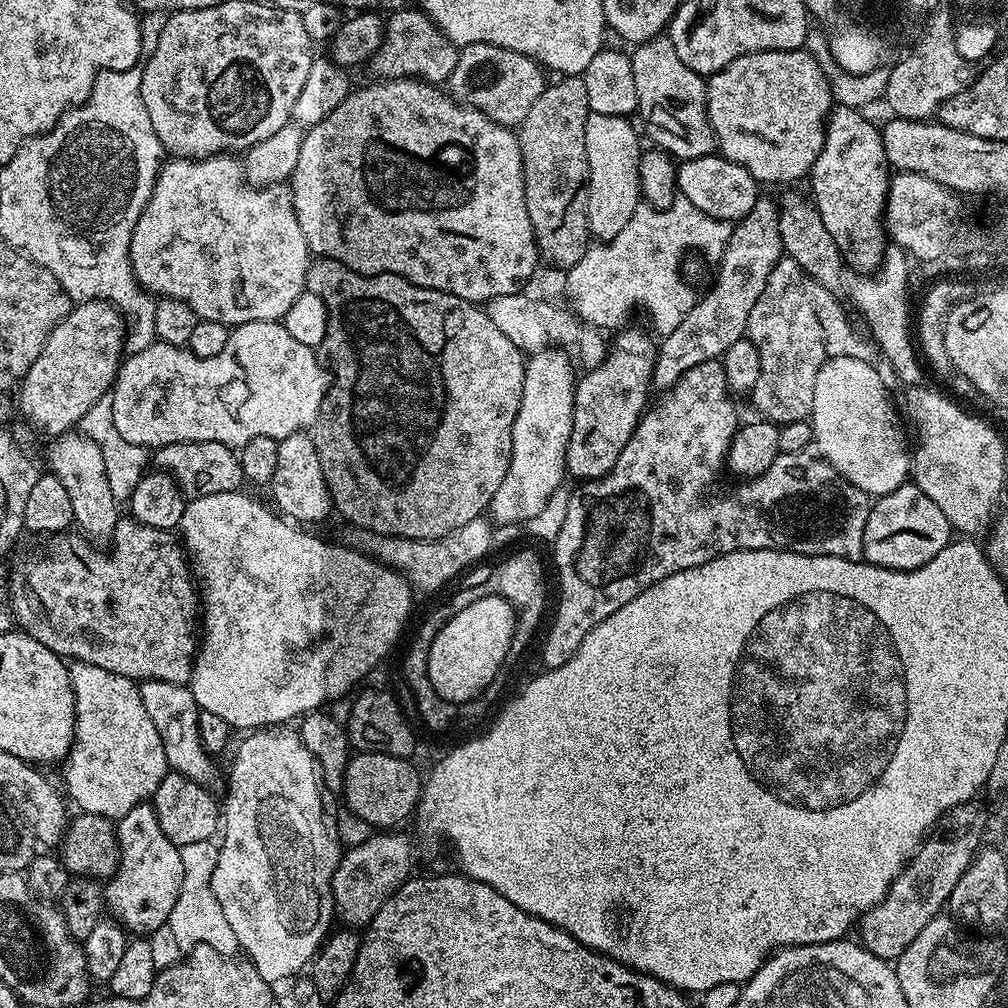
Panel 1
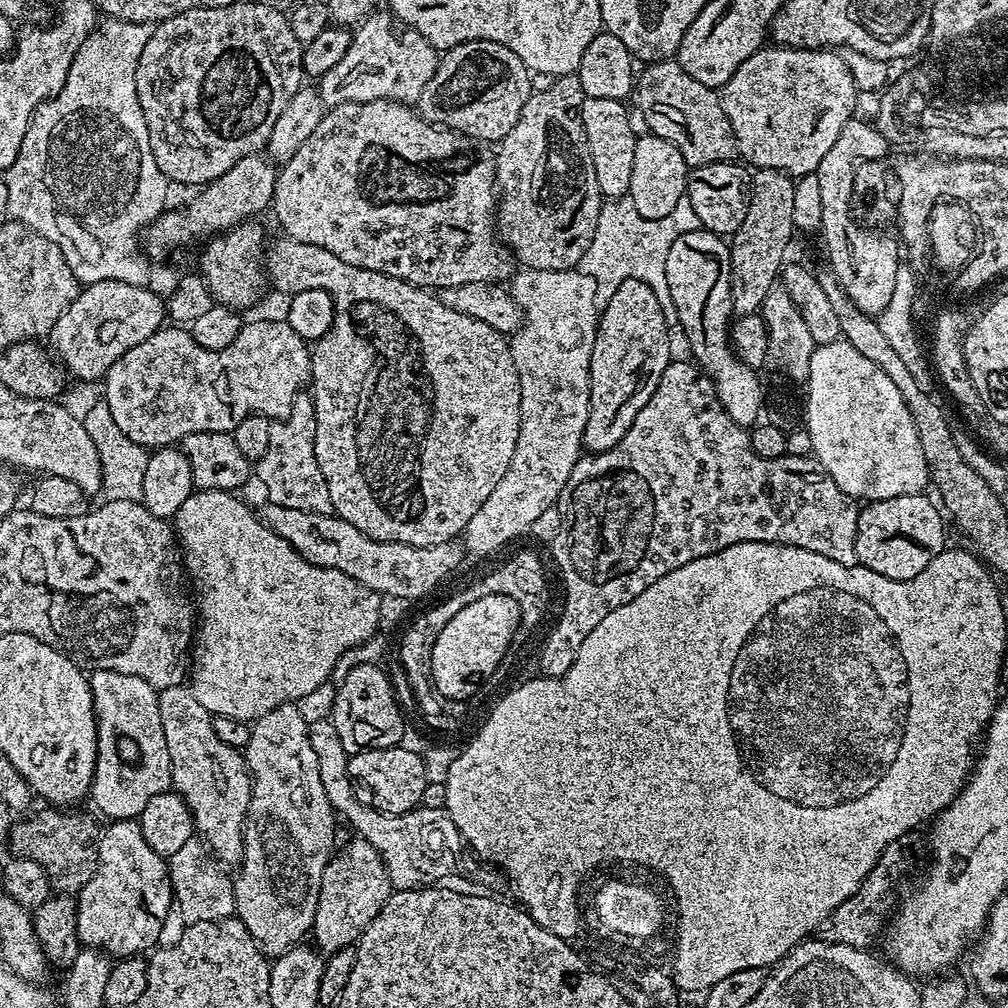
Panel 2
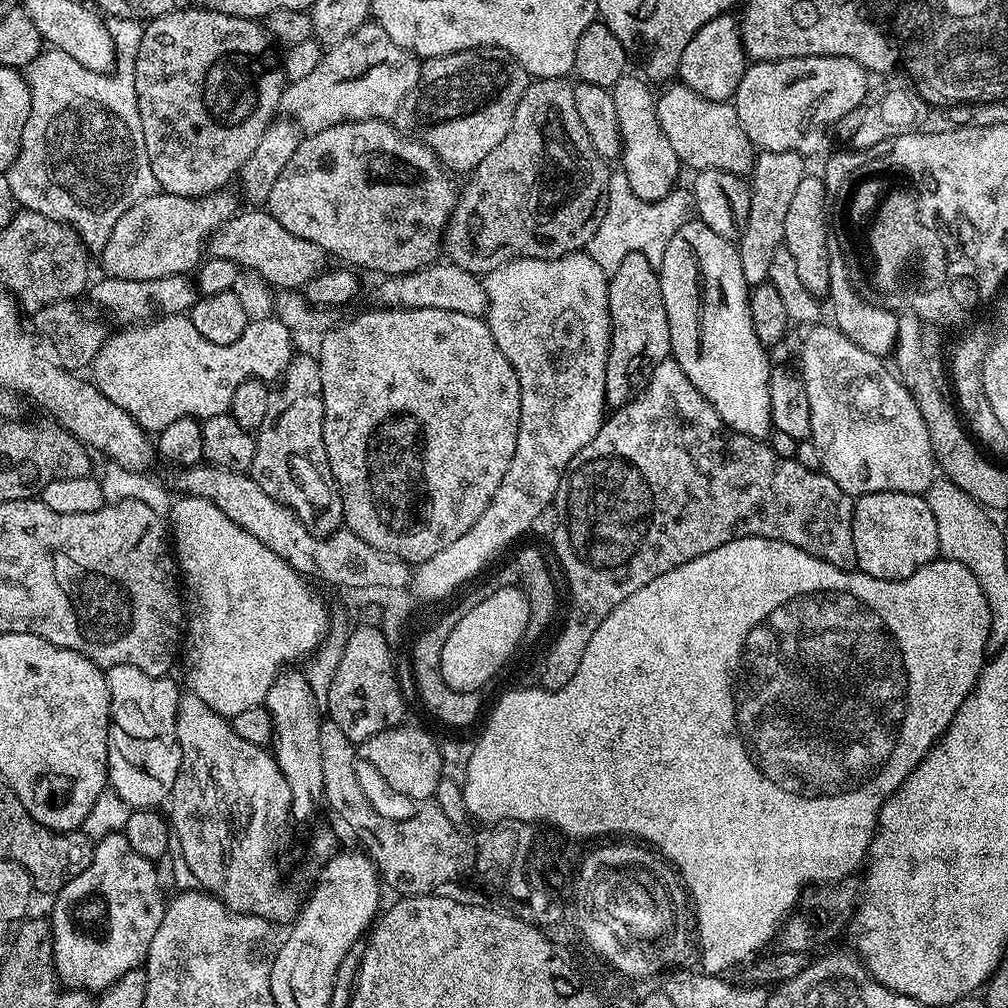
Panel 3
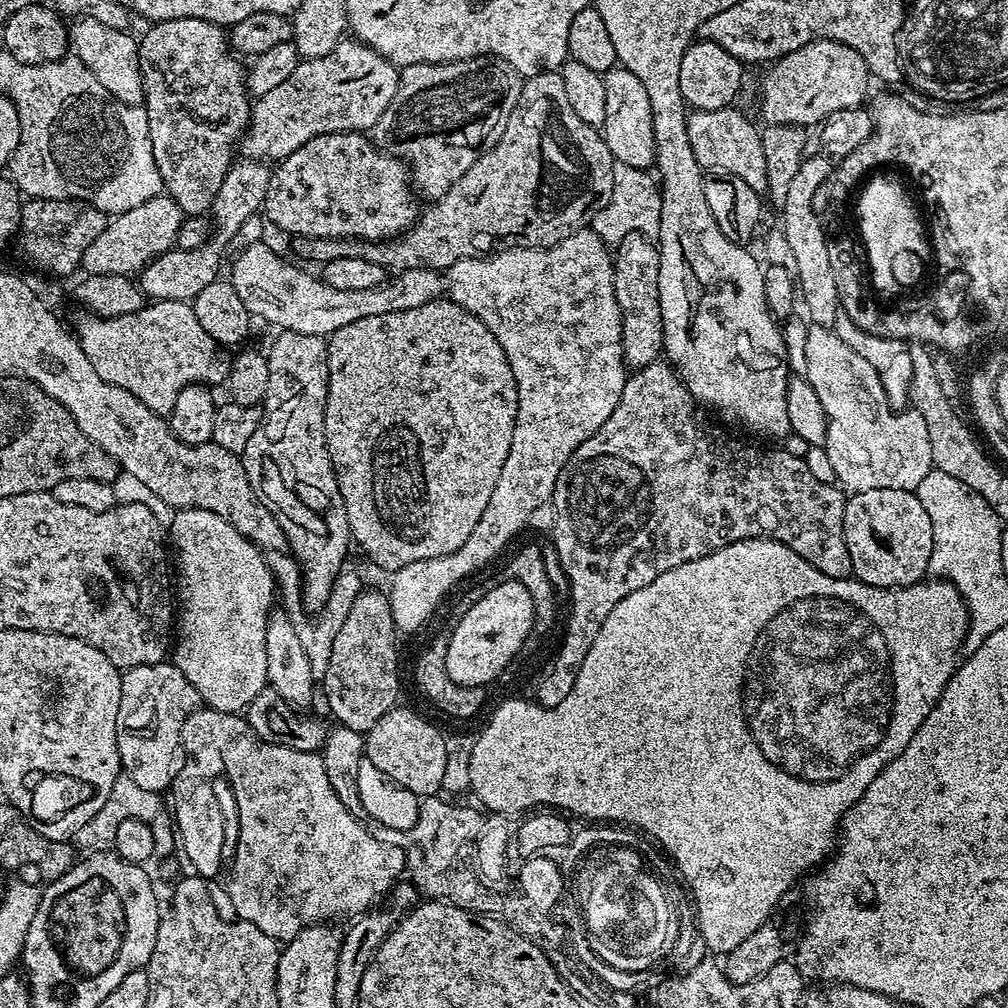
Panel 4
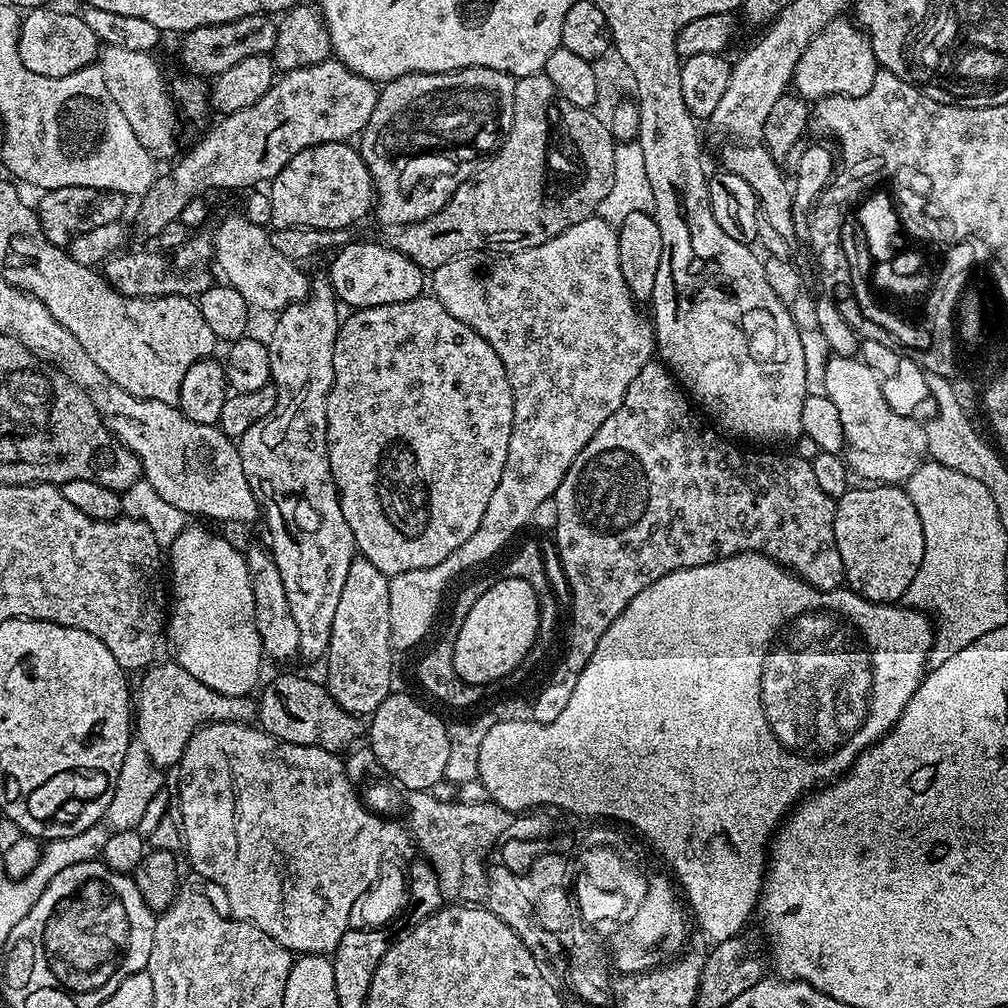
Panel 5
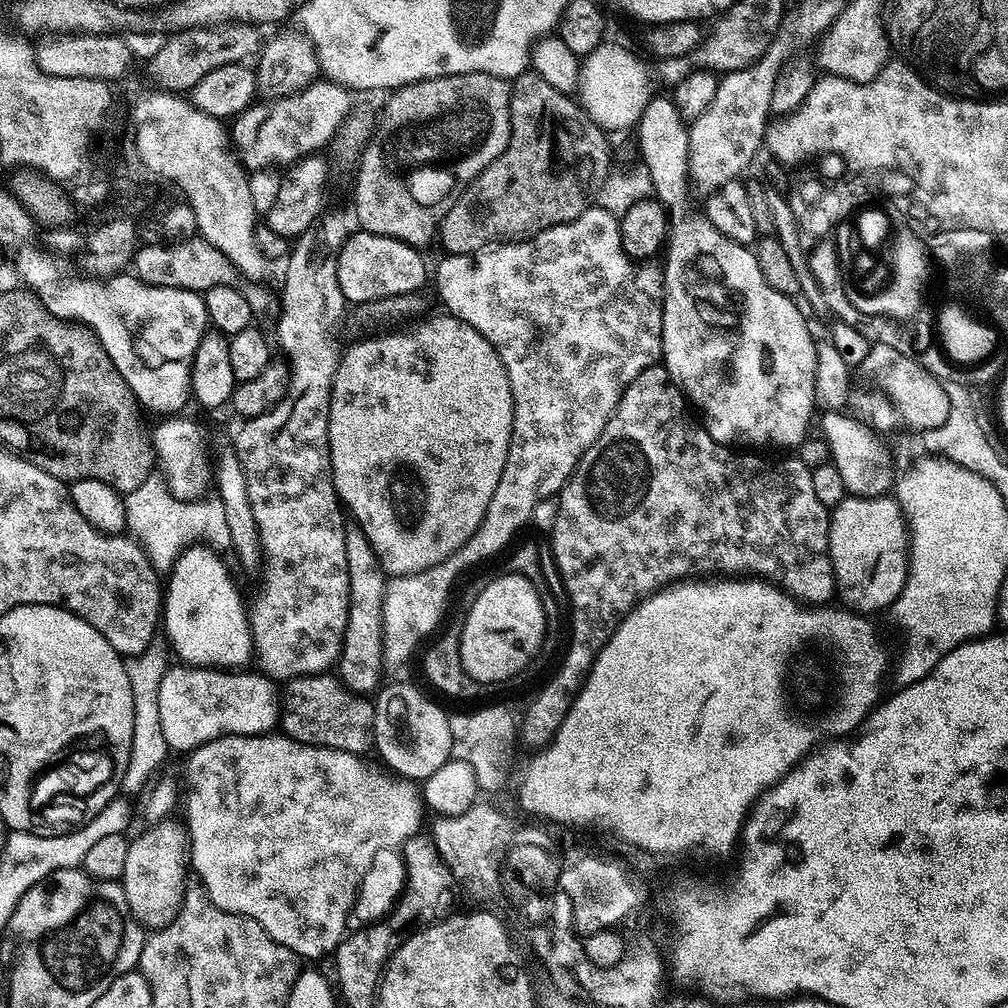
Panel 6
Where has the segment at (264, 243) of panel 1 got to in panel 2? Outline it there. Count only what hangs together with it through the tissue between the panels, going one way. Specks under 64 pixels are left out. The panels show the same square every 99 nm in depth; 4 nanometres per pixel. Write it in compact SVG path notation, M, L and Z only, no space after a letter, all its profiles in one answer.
M245 222L236 228L209 239L200 252L199 275L204 277L206 286L212 291L215 303L228 308L245 310L264 292L266 288L266 264L264 256L264 232L256 222Z

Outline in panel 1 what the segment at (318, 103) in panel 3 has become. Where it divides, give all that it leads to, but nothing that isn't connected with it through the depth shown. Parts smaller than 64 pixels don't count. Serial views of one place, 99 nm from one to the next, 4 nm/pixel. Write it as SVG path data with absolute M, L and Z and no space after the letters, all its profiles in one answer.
M405 6L393 11L389 15L392 17L387 17L384 25L384 37L380 43L380 48L371 58L370 68L377 72L375 74L377 77L386 80L415 78L417 80L426 80L429 84L443 85L450 78L450 74L454 74L454 66L460 57L457 45L452 44L450 38L446 38L446 34L442 34L442 30L427 14L415 7L412 8L411 6Z

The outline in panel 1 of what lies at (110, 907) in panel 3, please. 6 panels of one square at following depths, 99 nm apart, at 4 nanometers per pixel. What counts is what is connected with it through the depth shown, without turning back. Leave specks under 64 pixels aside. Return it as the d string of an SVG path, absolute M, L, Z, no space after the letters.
M151 803L134 806L134 810L115 821L115 826L120 861L103 885L107 911L129 933L153 934L167 925L170 910L174 910L174 902L178 902L178 890L182 890L180 849L162 834L162 826L158 826Z

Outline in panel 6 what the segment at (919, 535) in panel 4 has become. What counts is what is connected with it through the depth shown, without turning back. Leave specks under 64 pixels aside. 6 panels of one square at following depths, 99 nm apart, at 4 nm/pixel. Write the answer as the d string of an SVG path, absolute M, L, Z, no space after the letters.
M845 495L841 504L837 504L831 509L830 519L828 521L828 557L832 560L832 573L836 575L835 595L840 596L839 603L845 609L851 610L857 614L869 614L868 612L880 612L891 609L892 603L902 594L904 583L908 577L908 525L904 523L904 512L900 509L900 504L891 495L882 495L878 497L858 497Z

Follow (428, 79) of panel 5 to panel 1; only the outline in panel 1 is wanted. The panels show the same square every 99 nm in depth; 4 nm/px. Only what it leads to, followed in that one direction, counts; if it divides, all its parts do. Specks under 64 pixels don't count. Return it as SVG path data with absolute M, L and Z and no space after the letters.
M465 44L459 49L460 57L454 74L446 81L446 91L452 99L468 108L486 114L494 122L505 126L519 126L530 114L530 106L538 102L546 87L546 72L528 56L502 46Z

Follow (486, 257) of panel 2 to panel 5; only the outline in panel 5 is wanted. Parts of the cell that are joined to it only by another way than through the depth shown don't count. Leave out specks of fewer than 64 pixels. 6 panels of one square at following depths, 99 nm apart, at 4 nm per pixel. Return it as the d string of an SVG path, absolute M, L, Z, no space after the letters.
M348 142L315 144L290 158L270 182L268 197L272 203L272 224L278 228L317 228L318 230L351 229L364 215L371 213L376 199L372 175L359 151Z

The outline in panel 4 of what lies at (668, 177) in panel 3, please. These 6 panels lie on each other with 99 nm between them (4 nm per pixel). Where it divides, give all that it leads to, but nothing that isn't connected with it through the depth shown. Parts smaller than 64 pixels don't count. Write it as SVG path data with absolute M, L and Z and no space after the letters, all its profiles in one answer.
M622 67L603 73L606 86L606 115L601 136L610 147L617 163L649 169L655 163L653 111L650 98L643 83L634 74Z

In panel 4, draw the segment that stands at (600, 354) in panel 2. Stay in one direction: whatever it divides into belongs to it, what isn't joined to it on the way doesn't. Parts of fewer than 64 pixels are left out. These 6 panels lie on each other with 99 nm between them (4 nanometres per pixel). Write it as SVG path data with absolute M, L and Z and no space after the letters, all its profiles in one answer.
M631 232L614 245L614 294L622 314L622 346L624 362L629 369L645 368L657 363L664 350L664 323L658 294L660 249L649 237Z

